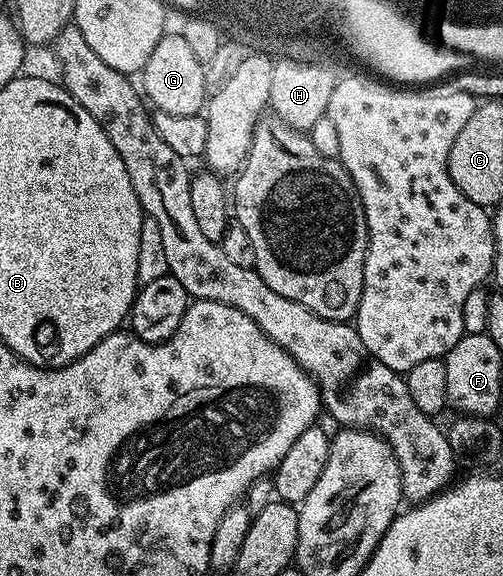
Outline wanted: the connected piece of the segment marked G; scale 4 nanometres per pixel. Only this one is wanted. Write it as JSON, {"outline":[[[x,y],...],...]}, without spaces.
{"outline":[[[164,33],[157,48],[153,48],[153,56],[149,56],[145,68],[141,71],[142,93],[152,107],[156,106],[154,109],[158,113],[169,116],[193,116],[204,109],[208,99],[205,92],[204,67],[204,63],[199,62],[197,56],[193,56],[193,48],[189,48],[189,43],[183,39],[182,33]]]}

